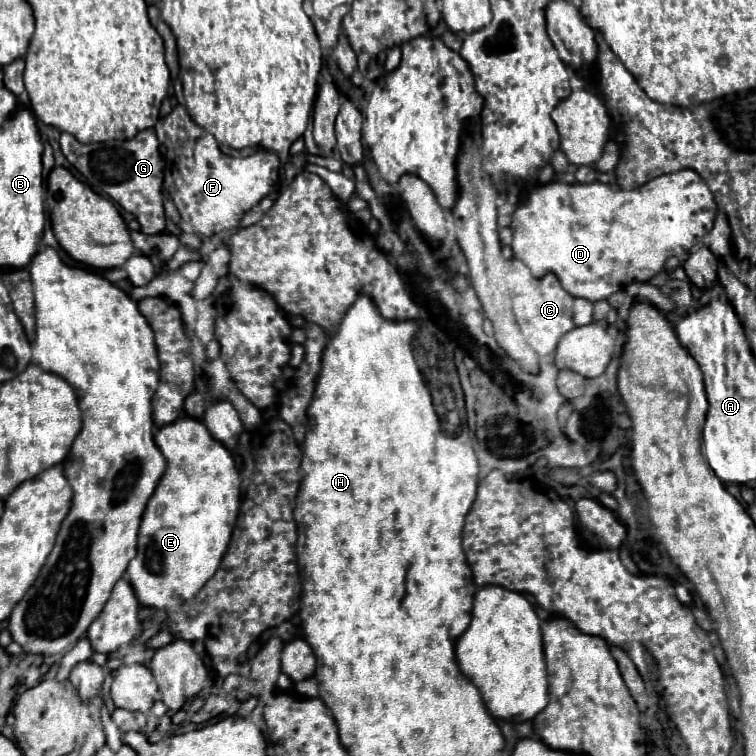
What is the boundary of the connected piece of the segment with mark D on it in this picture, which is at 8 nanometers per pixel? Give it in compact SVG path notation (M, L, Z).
M680 169L680 171L674 171L674 173L666 173L666 175L660 175L644 185L640 185L638 189L632 189L632 191L614 191L610 185L602 183L602 181L594 181L594 183L572 183L572 185L566 185L566 183L560 183L560 181L550 181L546 185L534 185L534 189L530 193L520 193L516 191L516 187L512 187L512 193L510 193L510 203L516 205L516 211L512 215L512 251L514 251L514 257L520 259L534 277L542 277L546 273L554 273L562 287L574 295L574 297L582 297L582 299L588 299L592 303L598 303L600 299L608 299L612 293L624 289L626 285L634 283L634 281L650 281L652 277L656 277L664 263L678 255L678 257L684 257L688 255L692 249L696 249L698 245L702 245L702 239L706 237L706 233L712 229L714 225L714 219L716 219L716 213L714 213L714 195L710 191L710 187L706 185L706 181L694 173L692 169Z

